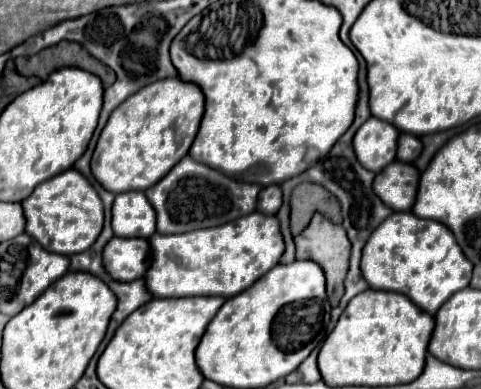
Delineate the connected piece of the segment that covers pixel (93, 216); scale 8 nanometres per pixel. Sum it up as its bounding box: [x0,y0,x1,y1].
[22,169,104,255]

